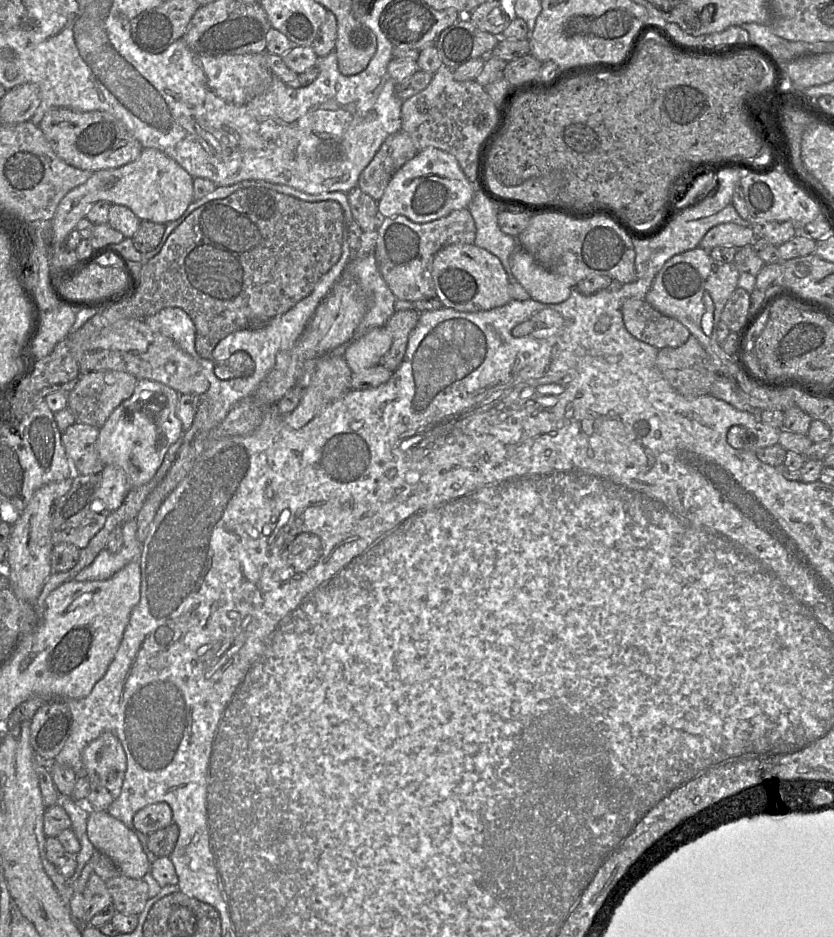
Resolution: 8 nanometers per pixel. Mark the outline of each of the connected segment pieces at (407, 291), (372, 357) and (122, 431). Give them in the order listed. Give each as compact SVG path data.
M468 208L455 210L437 220L415 223L406 216L384 218L378 229L375 258L384 281L399 300L415 302L436 297L432 265L436 253L452 244L474 244L476 226Z
M374 327L355 341L342 355L352 372L379 365L382 357L389 351L392 336L384 327Z
M140 379L132 396L123 401L100 429L96 450L104 466L120 467L131 488L148 484L160 468L169 448L184 434L176 408L180 394L159 382Z

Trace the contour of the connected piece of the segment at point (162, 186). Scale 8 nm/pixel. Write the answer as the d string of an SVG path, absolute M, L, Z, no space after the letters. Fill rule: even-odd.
M143 148L138 159L119 168L95 171L84 184L69 191L59 203L52 219L51 247L66 245L69 233L86 216L88 208L98 201L125 206L141 221L166 225L182 217L193 201L193 177L174 159L155 148Z

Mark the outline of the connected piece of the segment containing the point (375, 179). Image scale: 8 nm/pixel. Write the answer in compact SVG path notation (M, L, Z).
M400 130L389 135L361 172L359 188L378 202L393 175L417 153L418 149L407 133Z

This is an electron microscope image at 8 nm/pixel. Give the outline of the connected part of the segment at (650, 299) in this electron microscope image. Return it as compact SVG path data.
M701 247L674 255L657 273L645 300L661 313L677 319L694 335L716 366L719 377L726 377L735 382L740 397L759 411L785 411L795 403L785 393L773 393L770 389L759 387L750 381L717 342L717 325L721 313L730 296L736 290L740 272L733 263L718 263Z

